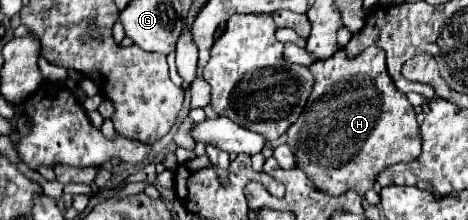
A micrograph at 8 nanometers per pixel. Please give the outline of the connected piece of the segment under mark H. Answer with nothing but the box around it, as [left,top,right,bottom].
[287,47,421,197]

